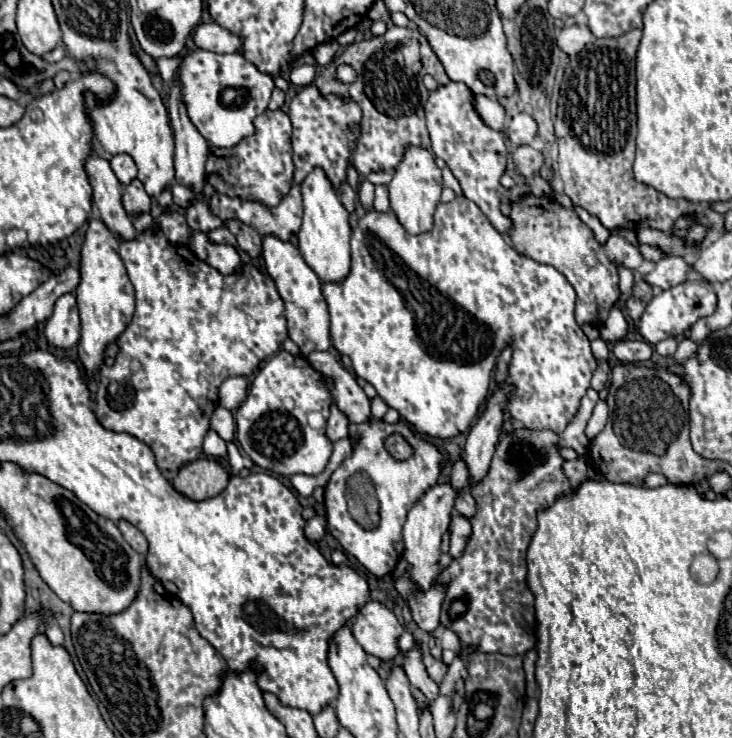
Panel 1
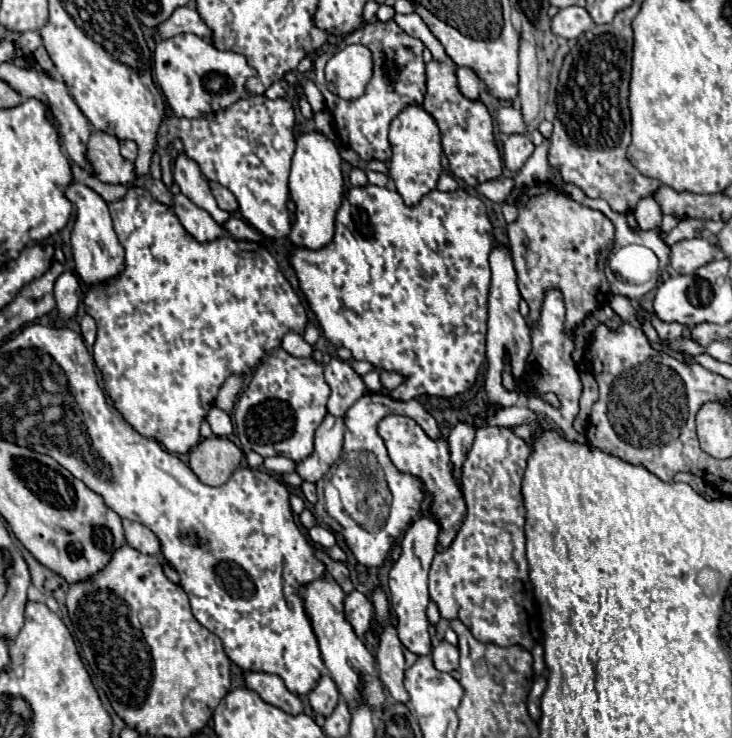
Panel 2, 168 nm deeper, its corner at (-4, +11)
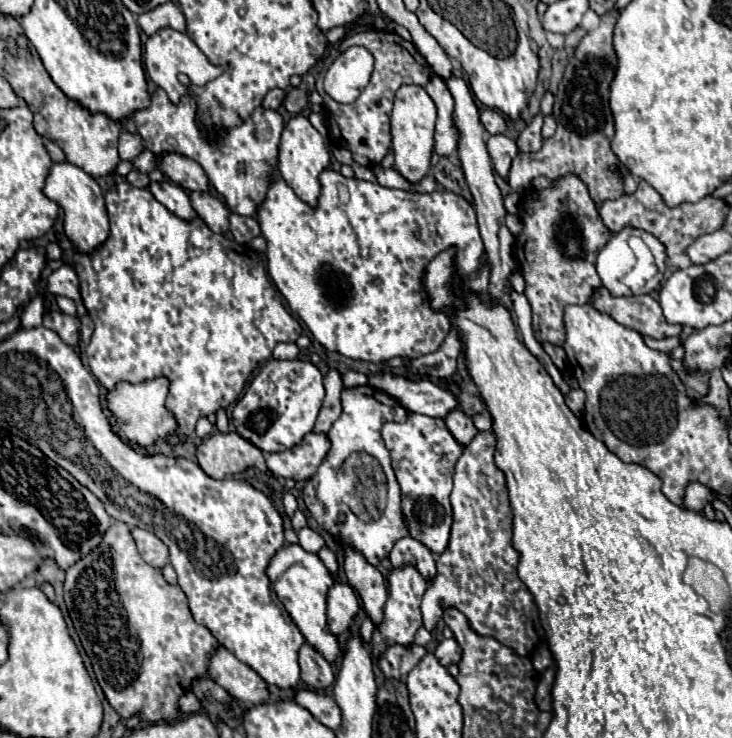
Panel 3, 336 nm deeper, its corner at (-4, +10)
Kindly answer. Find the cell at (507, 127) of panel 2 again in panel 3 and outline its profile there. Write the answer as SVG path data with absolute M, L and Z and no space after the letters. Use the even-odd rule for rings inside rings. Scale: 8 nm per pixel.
M484 109L480 111L480 123L484 125L484 129L490 135L498 135L498 133L506 133L506 121L500 113L492 111L492 109Z

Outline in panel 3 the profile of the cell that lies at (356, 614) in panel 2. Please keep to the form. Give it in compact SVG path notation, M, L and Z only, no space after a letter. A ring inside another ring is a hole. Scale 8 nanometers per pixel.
M334 583L326 593L326 615L328 615L328 631L332 635L344 635L348 627L354 623L358 615L358 599L350 585Z

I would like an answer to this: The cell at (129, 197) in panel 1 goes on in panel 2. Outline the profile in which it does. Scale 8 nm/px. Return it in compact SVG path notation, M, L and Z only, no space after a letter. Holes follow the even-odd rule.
M94 130L92 144L88 144L88 160L92 160L100 182L128 186L136 180L134 162L120 156L120 142L114 136Z

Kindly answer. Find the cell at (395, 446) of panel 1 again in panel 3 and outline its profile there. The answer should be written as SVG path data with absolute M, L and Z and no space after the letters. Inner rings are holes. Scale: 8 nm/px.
M408 411L408 419L404 423L384 425L382 437L386 449L390 451L392 467L402 489L400 507L406 529L414 539L422 541L432 553L440 555L448 545L452 527L452 505L448 499L452 491L452 473L464 447L452 437L444 419L418 415L412 411Z

